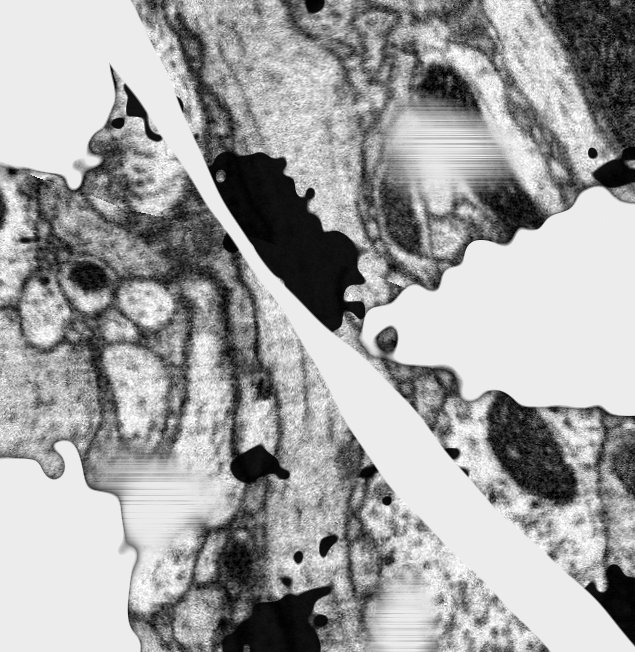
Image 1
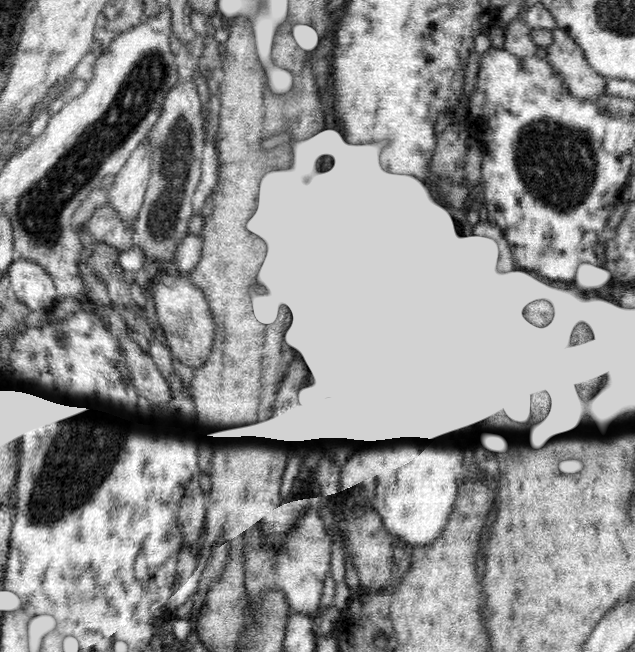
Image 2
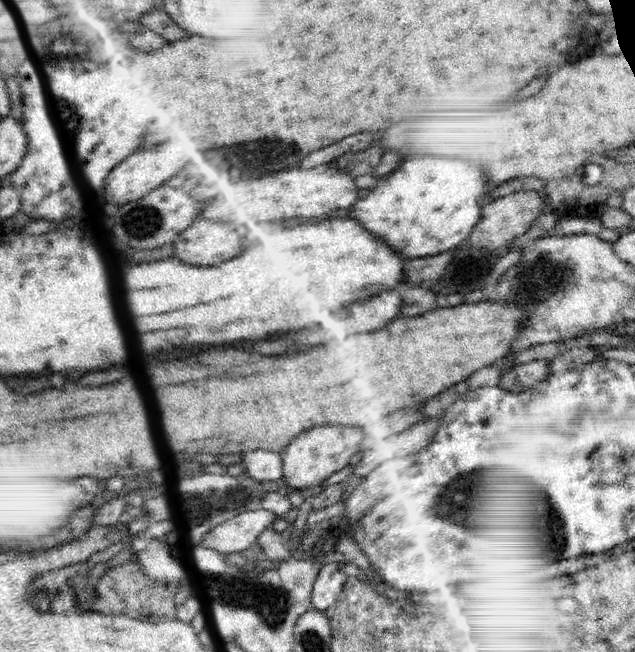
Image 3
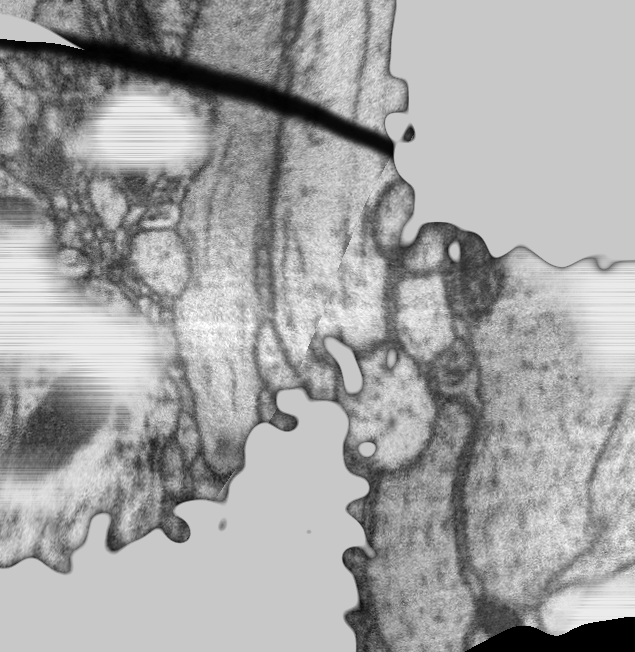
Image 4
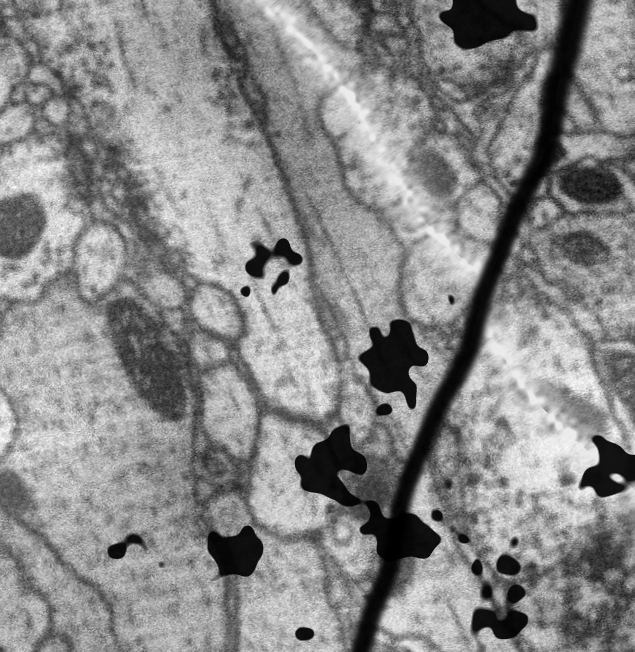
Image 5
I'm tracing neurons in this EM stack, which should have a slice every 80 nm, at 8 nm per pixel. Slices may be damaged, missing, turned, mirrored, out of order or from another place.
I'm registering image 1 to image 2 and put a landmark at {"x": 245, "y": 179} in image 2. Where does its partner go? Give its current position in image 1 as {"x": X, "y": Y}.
{"x": 326, "y": 197}

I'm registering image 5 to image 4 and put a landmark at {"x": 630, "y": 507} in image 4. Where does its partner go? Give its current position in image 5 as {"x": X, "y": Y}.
{"x": 69, "y": 639}

